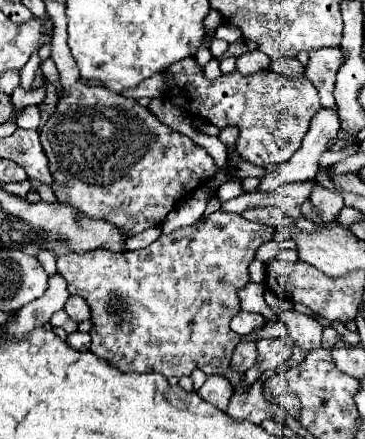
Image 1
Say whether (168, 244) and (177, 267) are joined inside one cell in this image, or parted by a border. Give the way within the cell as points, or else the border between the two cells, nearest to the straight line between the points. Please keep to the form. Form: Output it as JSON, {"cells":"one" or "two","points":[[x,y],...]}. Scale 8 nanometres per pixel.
{"cells":"one","points":[[174,256]]}

